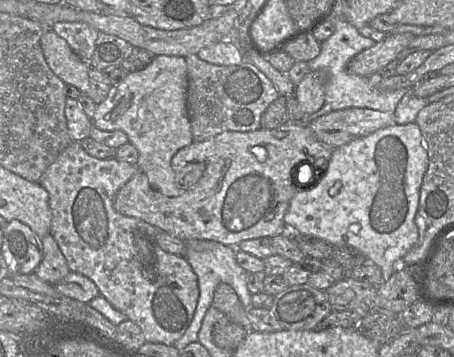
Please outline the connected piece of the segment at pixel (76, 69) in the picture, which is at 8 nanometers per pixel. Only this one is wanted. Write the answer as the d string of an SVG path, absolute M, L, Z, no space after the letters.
M52 29L44 31L40 44L53 73L65 84L76 87L81 95L87 95L90 89L89 64L82 61L69 44Z

